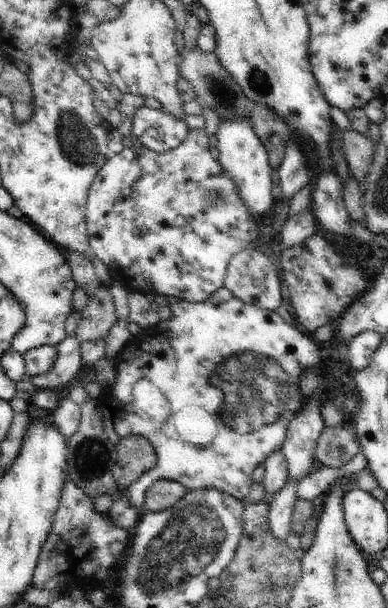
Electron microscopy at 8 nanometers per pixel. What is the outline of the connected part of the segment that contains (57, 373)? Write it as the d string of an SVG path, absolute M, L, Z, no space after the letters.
M64 337L57 347L56 362L52 368L43 375L35 376L31 382L36 389L54 389L65 392L72 383L85 371L80 347L82 342L78 338Z

